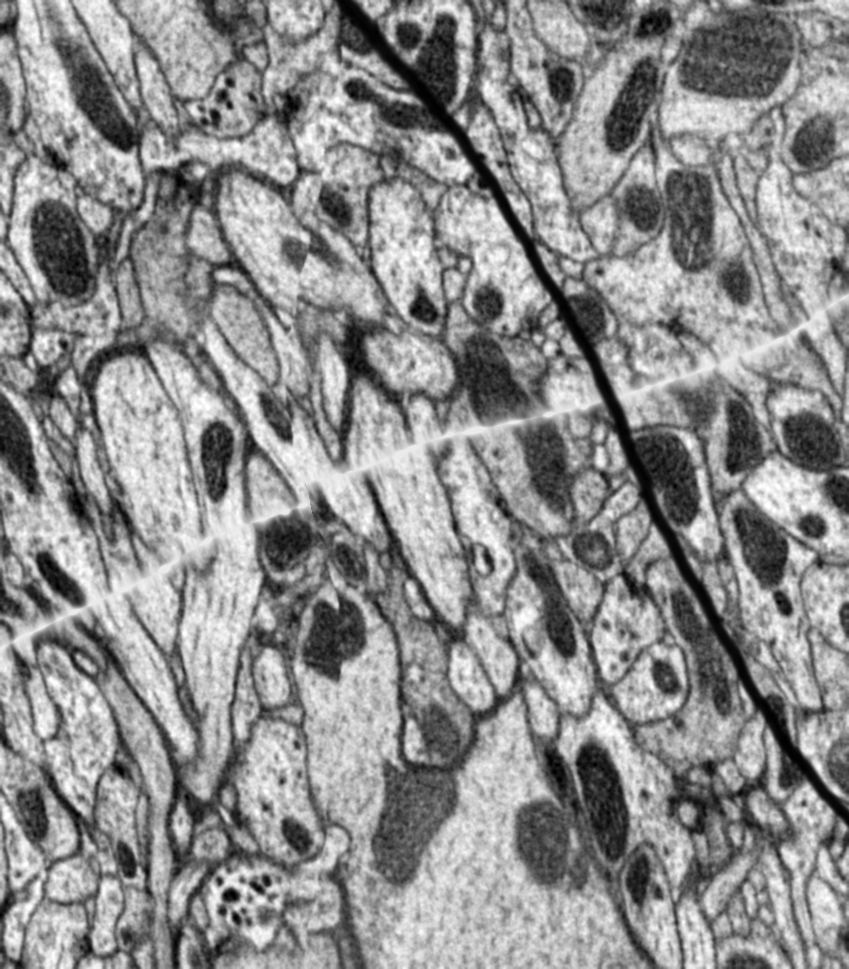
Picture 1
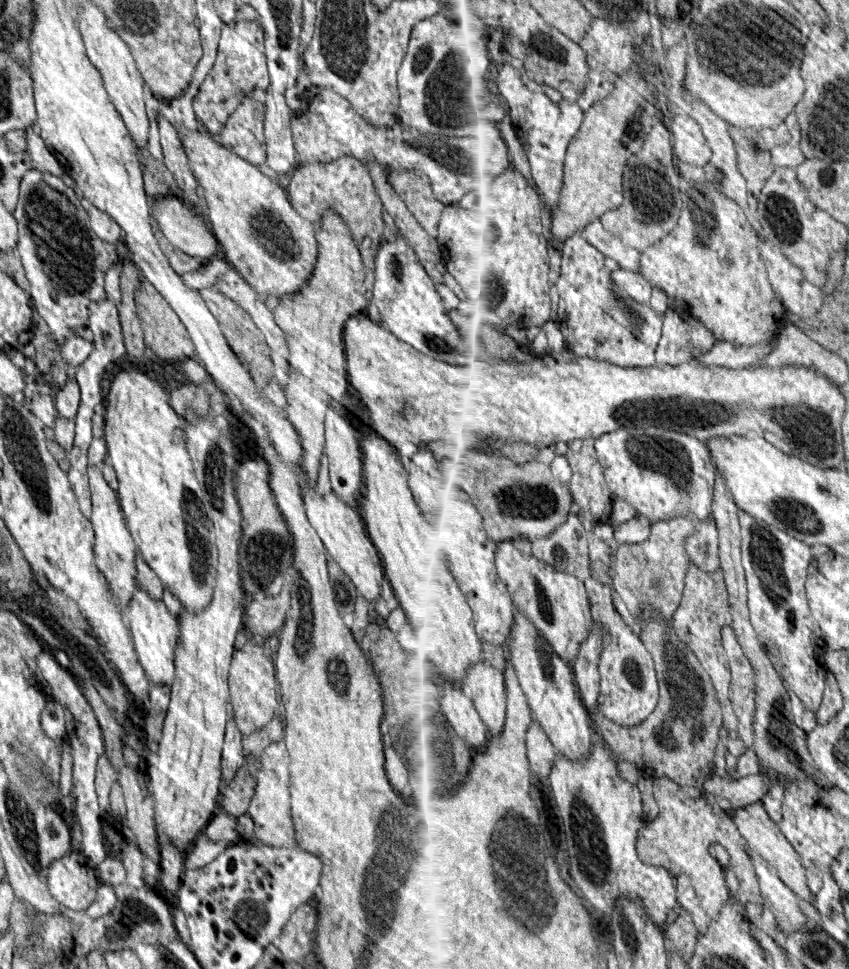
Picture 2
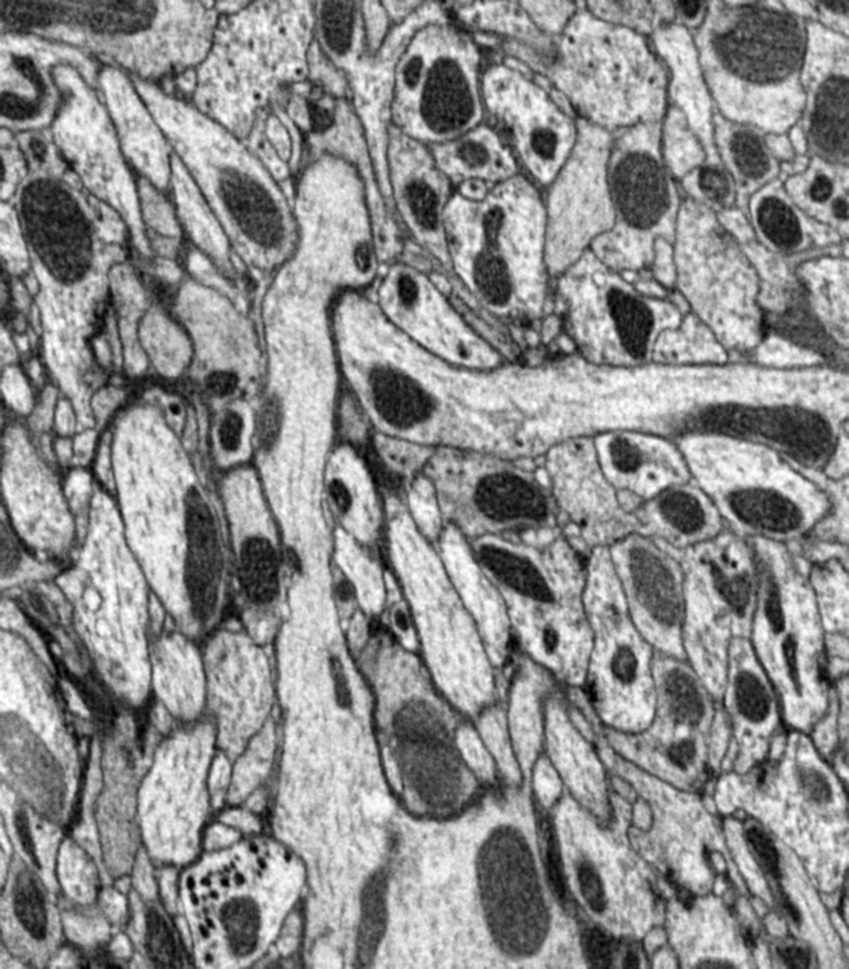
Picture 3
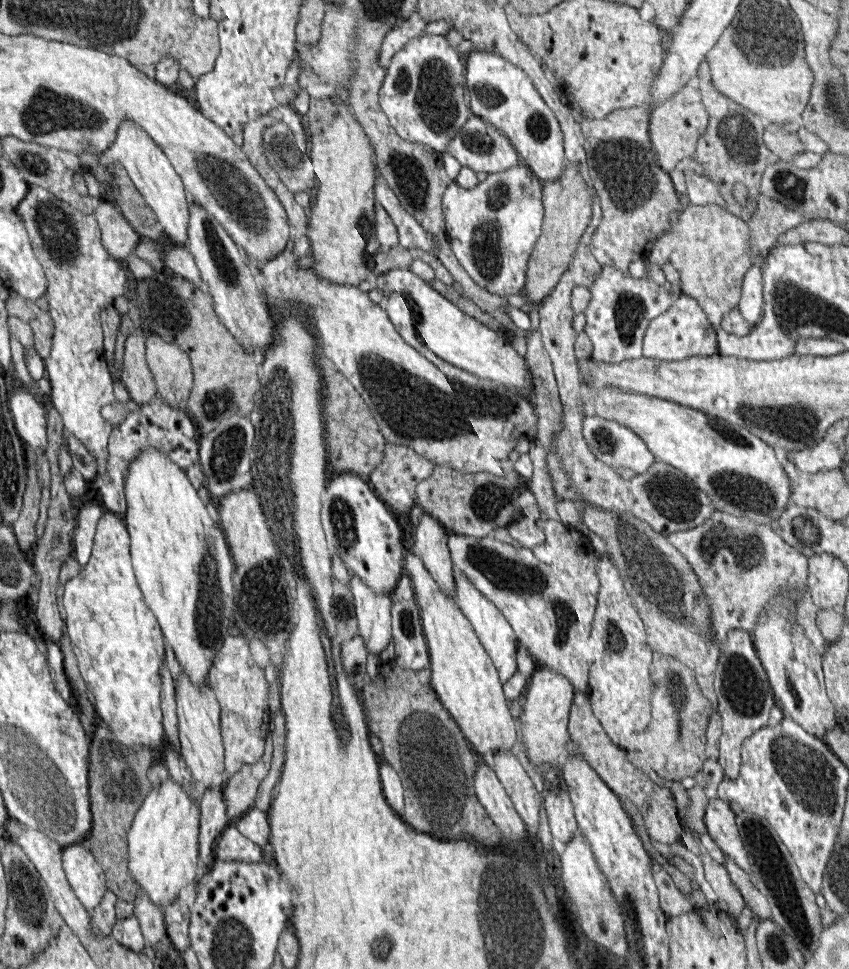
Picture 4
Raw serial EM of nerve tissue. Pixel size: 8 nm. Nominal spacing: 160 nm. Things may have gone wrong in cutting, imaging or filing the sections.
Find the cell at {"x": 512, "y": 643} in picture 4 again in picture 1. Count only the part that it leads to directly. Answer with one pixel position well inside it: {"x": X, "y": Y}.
{"x": 480, "y": 515}

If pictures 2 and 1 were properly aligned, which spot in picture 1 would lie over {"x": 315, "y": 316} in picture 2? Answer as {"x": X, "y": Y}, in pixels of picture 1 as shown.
{"x": 314, "y": 297}

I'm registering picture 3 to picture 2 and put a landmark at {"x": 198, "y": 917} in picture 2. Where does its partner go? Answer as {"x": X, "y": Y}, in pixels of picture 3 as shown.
{"x": 198, "y": 910}

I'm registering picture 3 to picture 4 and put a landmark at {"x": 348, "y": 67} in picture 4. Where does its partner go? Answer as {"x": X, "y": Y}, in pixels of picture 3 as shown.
{"x": 353, "y": 76}

